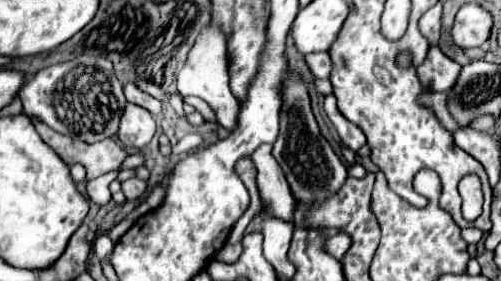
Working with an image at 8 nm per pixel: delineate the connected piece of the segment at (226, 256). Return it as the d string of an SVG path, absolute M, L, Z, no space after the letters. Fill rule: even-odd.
M225 243L215 255L213 255L213 259L215 261L223 261L223 263L235 263L237 259L239 259L239 255L241 255L241 243L237 243L237 245L231 245L231 243Z

